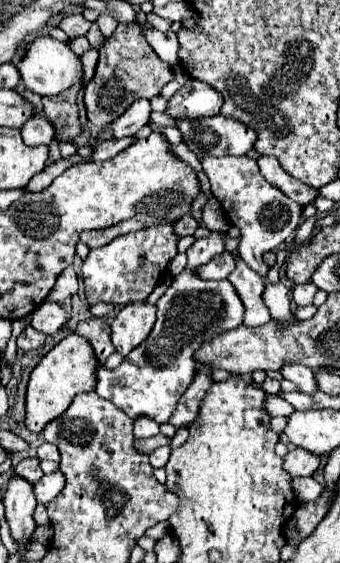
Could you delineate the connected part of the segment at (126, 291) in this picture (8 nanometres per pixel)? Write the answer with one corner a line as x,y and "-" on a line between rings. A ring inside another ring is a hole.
157,225
117,237
105,247
91,249
87,259
83,261
83,283
87,303
127,305
133,301
147,299
159,277
165,273
167,263
177,255
177,241
179,237
173,233
173,225

